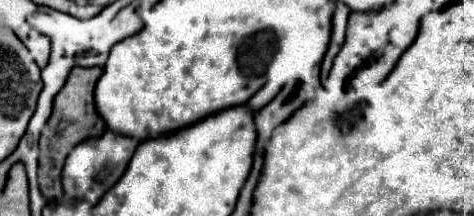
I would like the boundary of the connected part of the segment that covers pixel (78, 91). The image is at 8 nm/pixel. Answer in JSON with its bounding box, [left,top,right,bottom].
[38,66,106,200]

